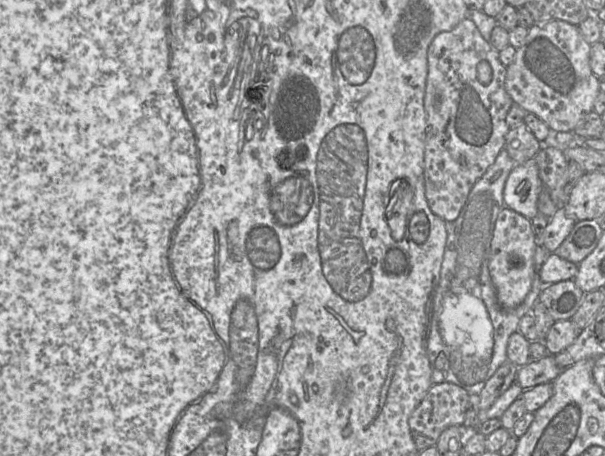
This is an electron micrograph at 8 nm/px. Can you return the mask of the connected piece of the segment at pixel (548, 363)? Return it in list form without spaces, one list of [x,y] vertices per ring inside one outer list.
[[[548,354],[541,359],[530,360],[526,365],[519,367],[516,383],[524,390],[539,384],[553,382],[562,372],[556,364],[555,356]]]

